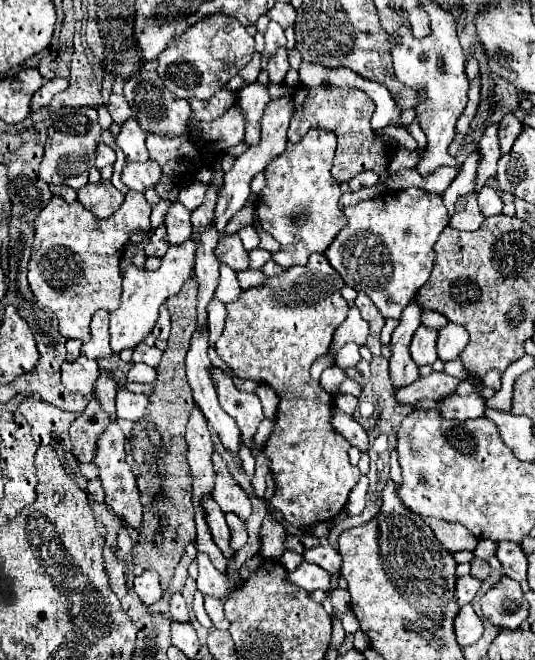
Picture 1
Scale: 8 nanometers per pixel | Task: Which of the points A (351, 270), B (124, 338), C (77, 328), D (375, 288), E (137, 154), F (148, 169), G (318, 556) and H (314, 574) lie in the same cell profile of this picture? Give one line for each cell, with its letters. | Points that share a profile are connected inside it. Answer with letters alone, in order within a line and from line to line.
A D
B
C
E
F
G
H

